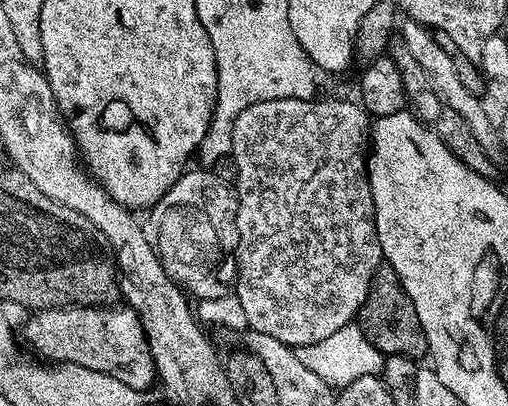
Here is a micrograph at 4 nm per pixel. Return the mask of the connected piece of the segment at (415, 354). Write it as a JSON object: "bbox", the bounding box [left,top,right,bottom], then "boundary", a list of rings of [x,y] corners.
{"bbox":[356,265,427,360],"boundary":[[[388,265],[379,266],[374,274],[368,296],[358,309],[356,321],[364,336],[368,337],[384,356],[408,355],[412,359],[420,360],[427,355],[427,336],[420,326],[416,304],[412,304],[408,292],[404,292],[399,285],[396,272]]]}

